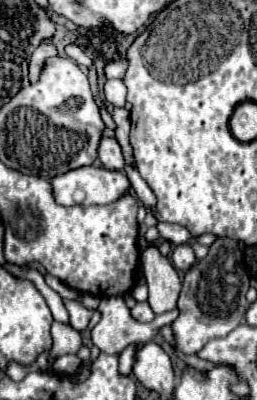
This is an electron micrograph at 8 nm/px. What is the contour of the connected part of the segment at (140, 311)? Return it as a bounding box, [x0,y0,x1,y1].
[132,301,156,323]

